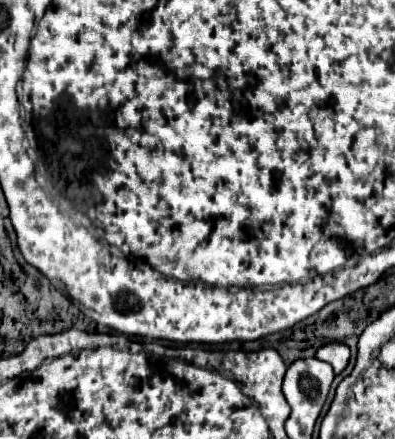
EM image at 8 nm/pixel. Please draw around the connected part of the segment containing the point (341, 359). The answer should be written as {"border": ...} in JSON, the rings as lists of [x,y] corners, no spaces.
{"border":[[[329,342],[329,344],[325,344],[325,346],[321,346],[317,350],[315,358],[331,364],[335,374],[339,374],[347,366],[347,362],[349,362],[349,348],[343,342]]]}

